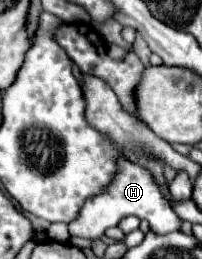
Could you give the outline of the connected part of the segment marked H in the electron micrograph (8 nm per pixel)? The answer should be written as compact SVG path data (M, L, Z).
M128 160L120 162L120 172L114 176L114 182L108 186L108 190L100 196L88 198L86 204L82 206L78 218L74 222L70 222L70 234L72 236L80 236L80 238L102 238L104 232L112 226L118 226L118 222L124 216L138 216L138 218L146 218L150 222L150 230L158 232L158 234L168 234L174 230L180 230L180 218L174 214L174 210L168 206L168 202L162 198L158 186L154 184L152 176L148 170L130 164Z

